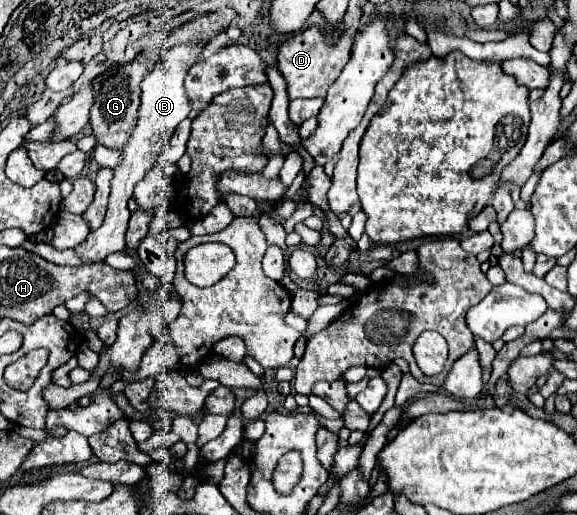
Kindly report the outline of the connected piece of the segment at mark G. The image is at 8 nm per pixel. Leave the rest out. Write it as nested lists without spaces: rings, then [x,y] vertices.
[[[133,59],[127,63],[113,65],[107,69],[103,75],[99,75],[93,83],[95,91],[95,103],[91,109],[91,127],[93,127],[93,137],[97,143],[121,151],[121,145],[129,141],[129,133],[133,125],[137,125],[137,107],[141,101],[141,81],[149,73],[149,65],[145,61]]]

